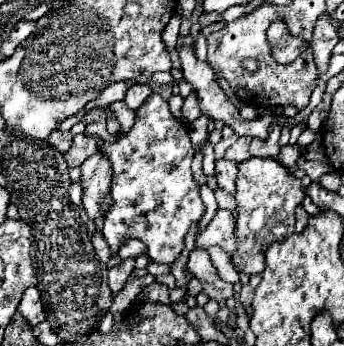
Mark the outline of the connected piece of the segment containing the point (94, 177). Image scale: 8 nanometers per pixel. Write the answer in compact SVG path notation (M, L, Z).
M95 153L81 165L81 187L83 187L83 207L89 219L95 223L101 215L101 201L109 193L109 163L105 163L103 153Z

